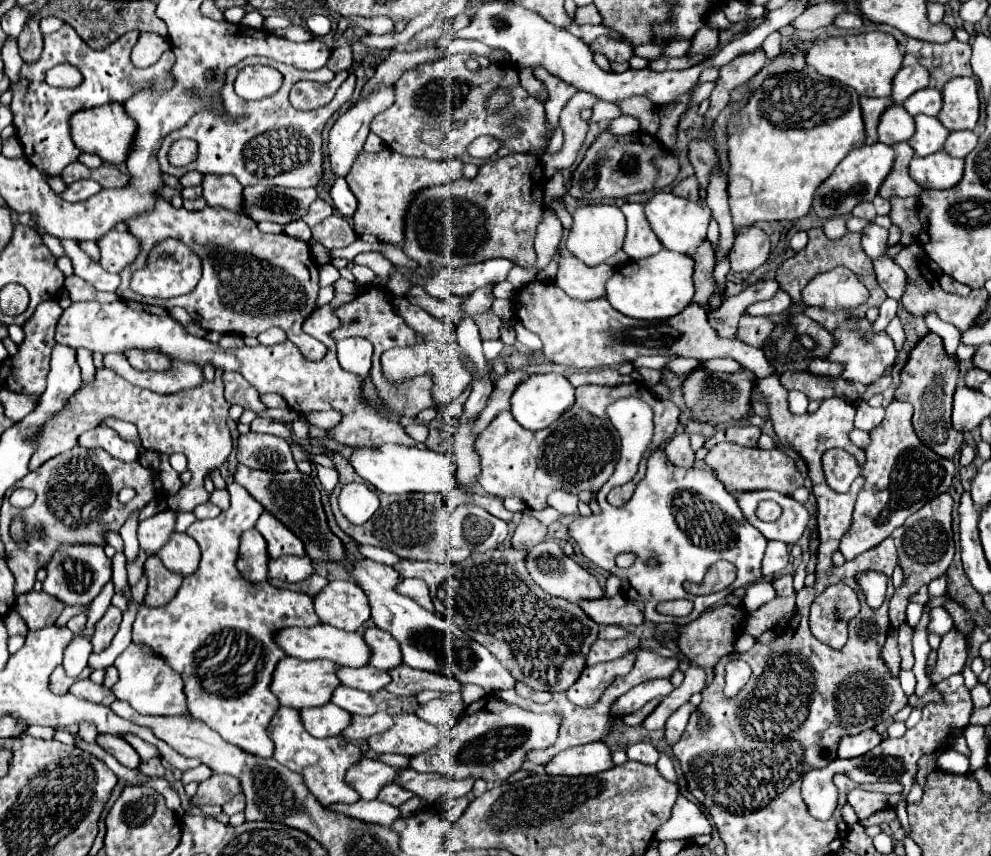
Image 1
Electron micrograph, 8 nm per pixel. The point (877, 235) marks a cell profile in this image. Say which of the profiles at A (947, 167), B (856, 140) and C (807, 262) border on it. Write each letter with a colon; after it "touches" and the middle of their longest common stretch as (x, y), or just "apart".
A: apart
B: apart
C: touches (863, 249)

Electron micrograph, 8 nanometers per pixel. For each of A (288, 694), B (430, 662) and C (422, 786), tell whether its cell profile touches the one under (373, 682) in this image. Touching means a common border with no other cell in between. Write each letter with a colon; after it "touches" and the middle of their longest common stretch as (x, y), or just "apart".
A: touches (338, 675)
B: apart
C: apart

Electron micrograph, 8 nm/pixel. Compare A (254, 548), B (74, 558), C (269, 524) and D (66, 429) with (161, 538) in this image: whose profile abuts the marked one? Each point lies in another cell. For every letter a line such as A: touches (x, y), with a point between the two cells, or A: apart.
A: apart
B: apart
C: apart
D: touches (171, 508)

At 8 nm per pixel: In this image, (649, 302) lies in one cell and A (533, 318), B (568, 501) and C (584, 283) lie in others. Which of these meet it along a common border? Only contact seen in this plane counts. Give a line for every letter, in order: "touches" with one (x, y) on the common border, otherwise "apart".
A: touches (640, 318)
B: apart
C: touches (607, 281)

